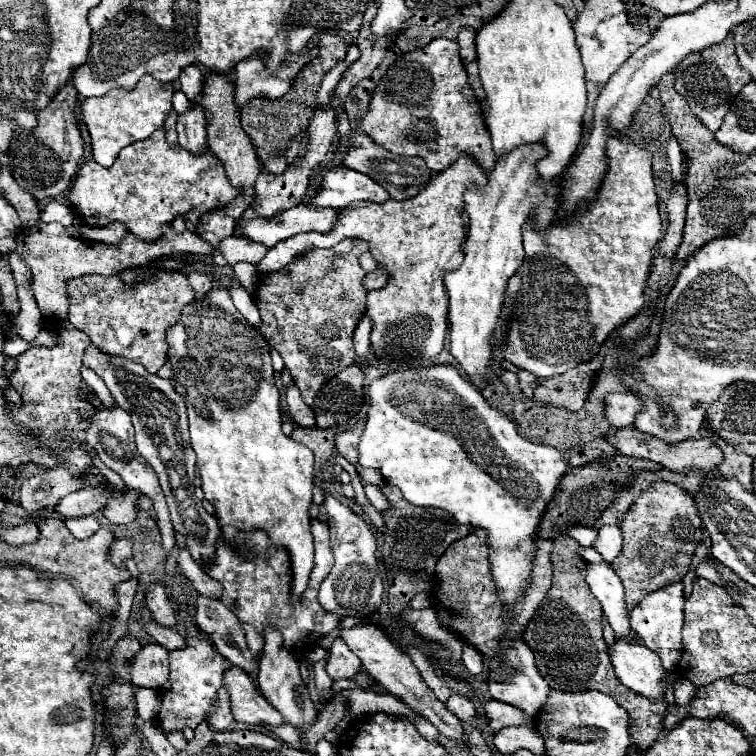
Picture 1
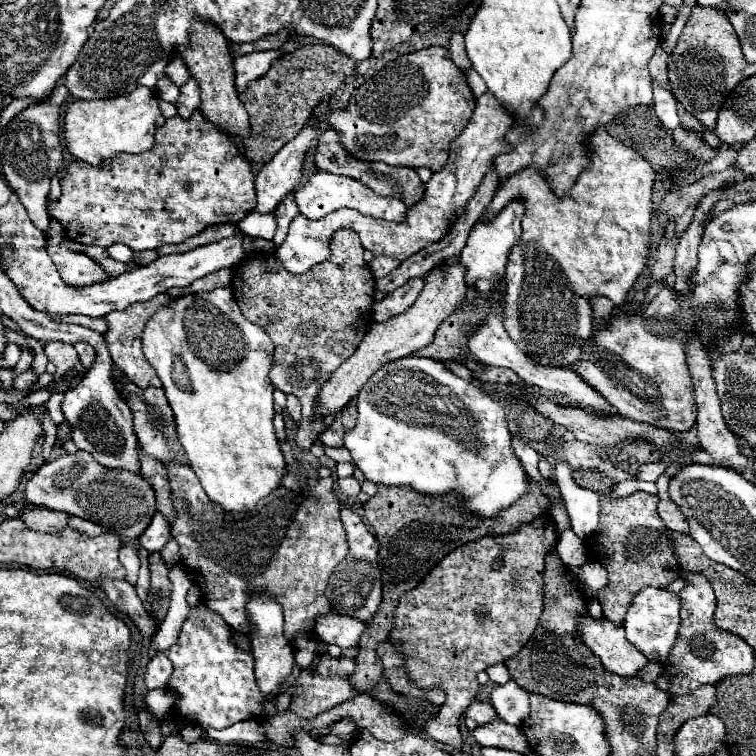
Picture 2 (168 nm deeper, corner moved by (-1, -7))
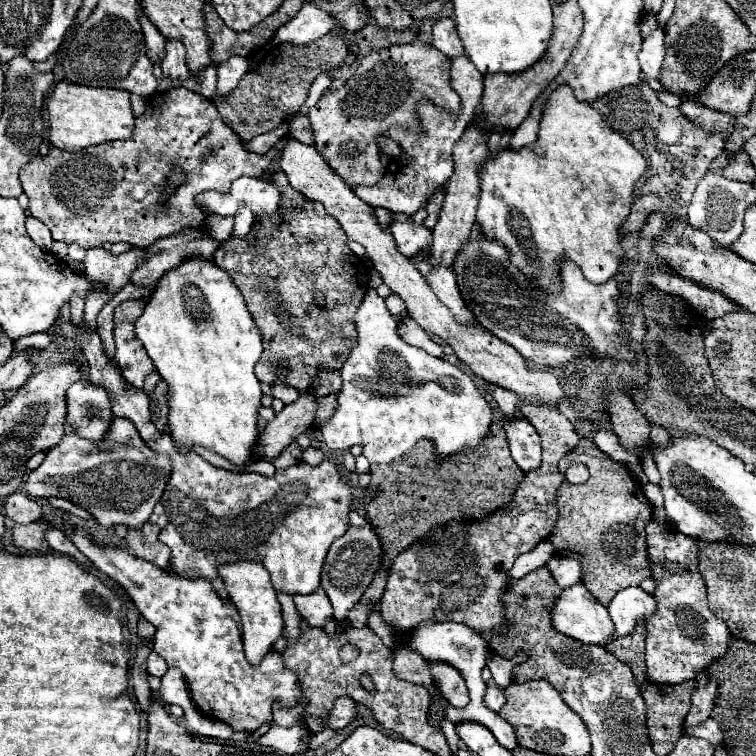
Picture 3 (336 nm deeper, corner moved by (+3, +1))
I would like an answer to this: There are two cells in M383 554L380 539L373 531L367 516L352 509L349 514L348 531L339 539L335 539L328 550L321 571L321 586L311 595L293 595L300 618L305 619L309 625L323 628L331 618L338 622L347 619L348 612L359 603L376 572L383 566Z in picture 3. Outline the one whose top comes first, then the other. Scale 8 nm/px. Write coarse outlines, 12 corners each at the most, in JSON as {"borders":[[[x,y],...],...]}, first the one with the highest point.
{"borders":[[[352,509],[321,571],[333,619],[347,619],[383,566],[380,539]],[[322,586],[311,595],[293,595],[300,618],[324,628],[333,618]]]}

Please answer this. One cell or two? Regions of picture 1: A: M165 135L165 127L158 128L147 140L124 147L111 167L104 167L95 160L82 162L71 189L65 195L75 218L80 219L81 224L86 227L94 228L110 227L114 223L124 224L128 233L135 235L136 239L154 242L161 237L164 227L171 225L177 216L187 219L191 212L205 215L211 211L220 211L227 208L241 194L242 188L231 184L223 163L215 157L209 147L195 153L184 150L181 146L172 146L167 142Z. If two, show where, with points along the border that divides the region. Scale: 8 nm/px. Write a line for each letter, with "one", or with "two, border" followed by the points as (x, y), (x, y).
A: one

